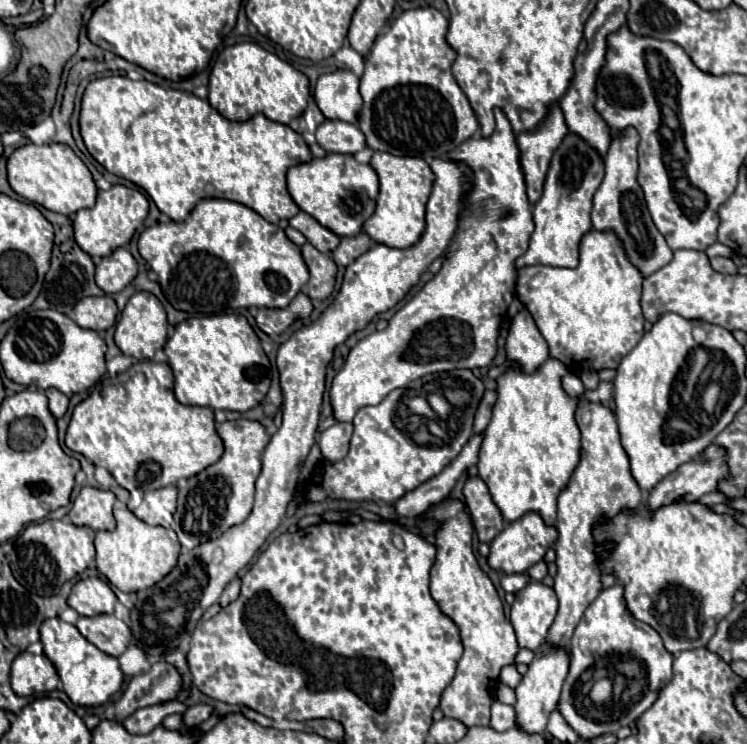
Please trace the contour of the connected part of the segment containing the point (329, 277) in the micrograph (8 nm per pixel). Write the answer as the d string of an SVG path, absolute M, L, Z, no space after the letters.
M305 243L301 247L301 253L311 273L311 279L305 285L305 293L311 299L319 299L319 301L327 299L335 289L335 277L337 277L335 261L329 255L317 251L311 243Z

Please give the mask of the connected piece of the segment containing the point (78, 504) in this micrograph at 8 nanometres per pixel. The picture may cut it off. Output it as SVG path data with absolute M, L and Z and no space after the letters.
M83 487L77 499L71 505L69 519L73 525L85 525L93 531L113 531L115 529L115 517L113 517L113 505L117 497L111 491L95 489L95 487Z

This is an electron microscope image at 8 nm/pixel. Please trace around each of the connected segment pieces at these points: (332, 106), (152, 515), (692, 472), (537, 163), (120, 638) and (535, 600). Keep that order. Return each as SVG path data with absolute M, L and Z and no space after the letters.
M347 69L321 75L315 85L315 103L325 119L357 123L363 105L359 77Z
M135 489L130 492L128 508L149 525L169 527L175 513L177 489Z
M711 443L697 459L691 459L683 465L679 465L671 475L667 475L663 481L659 481L659 485L651 491L649 499L647 499L647 507L649 509L659 509L661 505L673 503L675 499L691 499L697 501L699 497L703 497L709 491L715 491L717 485L729 477L729 465L727 465L727 451L721 445Z
M555 105L547 119L529 133L517 135L517 147L521 151L521 171L527 185L529 203L537 203L543 193L543 179L547 175L547 167L551 163L551 155L555 147L559 147L559 139L567 135L567 125L563 121L561 109Z
M115 615L79 617L77 629L89 643L113 657L119 657L131 641L129 627Z
M531 581L531 583L527 583L527 587L517 591L515 593L515 603L511 605L510 621L513 629L515 629L519 647L537 651L543 645L555 615L557 615L557 595L551 587L547 587L539 581Z

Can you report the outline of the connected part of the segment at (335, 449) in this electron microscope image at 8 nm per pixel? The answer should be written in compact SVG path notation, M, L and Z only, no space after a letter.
M335 423L333 427L325 429L319 435L319 447L323 459L329 463L337 463L339 459L343 459L349 451L351 433L353 433L353 423Z

